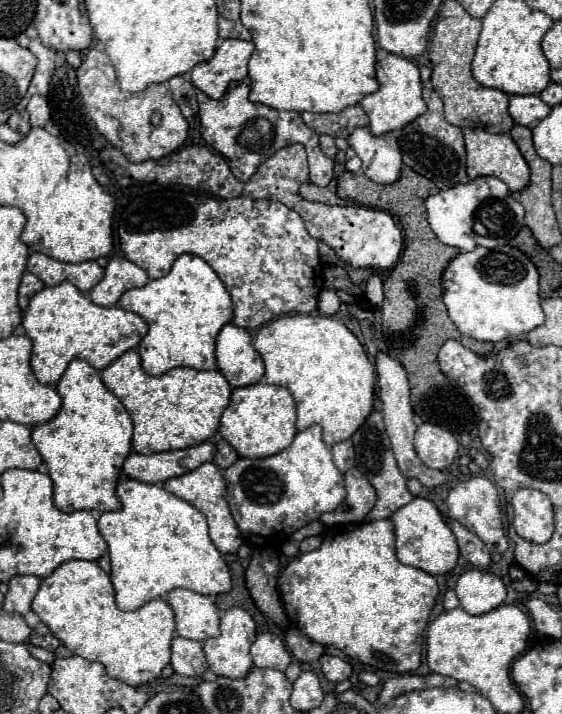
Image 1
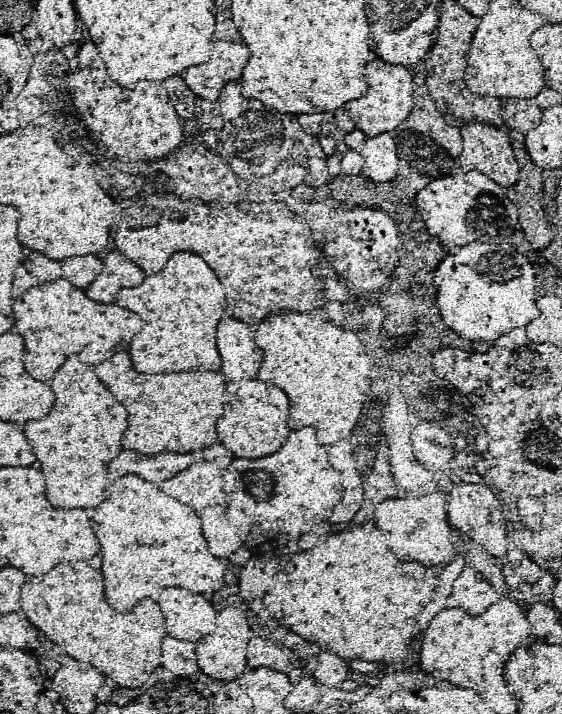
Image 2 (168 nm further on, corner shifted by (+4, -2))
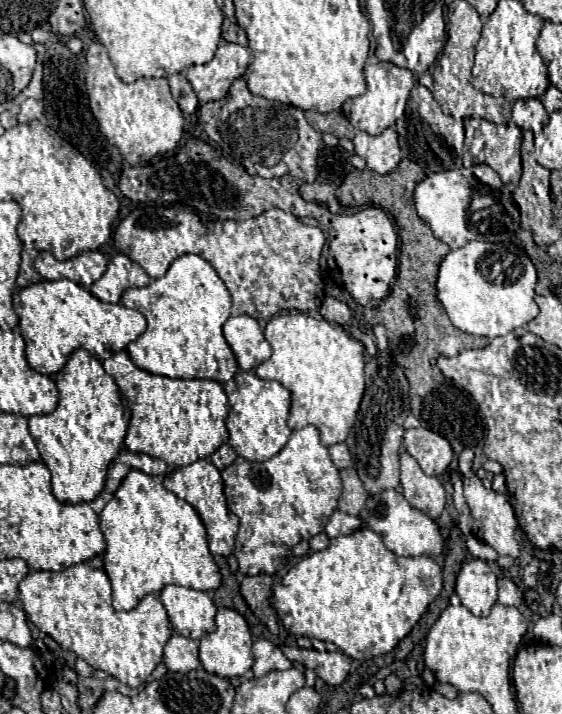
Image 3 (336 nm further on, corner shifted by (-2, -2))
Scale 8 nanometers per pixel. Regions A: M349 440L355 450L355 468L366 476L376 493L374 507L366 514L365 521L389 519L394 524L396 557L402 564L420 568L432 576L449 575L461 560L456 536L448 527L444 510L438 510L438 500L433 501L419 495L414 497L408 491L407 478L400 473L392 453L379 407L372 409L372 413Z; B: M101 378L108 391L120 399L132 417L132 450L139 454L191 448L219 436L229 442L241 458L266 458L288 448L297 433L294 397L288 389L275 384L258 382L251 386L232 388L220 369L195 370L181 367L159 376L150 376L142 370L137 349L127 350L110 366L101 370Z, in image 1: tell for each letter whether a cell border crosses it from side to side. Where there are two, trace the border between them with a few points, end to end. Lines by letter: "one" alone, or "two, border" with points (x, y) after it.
A: two, border (414, 497), (398, 507), (389, 516), (389, 519)
B: two, border (233, 388), (230, 393), (229, 402), (219, 417), (218, 435)

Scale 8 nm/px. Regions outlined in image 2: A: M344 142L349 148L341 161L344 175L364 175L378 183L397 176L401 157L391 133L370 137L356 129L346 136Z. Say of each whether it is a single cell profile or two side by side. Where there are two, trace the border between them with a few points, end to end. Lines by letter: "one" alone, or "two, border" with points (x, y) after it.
A: two, border (349, 150), (356, 151), (363, 159), (364, 164), (360, 172), (361, 174)

